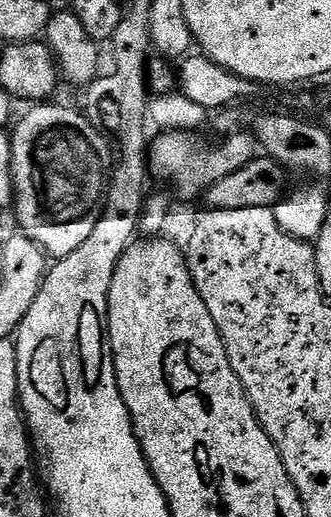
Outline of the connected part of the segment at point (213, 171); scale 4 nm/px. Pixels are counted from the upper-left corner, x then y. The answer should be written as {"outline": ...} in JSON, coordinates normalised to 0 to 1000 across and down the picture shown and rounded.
{"outline":[[[514,251],[474,257],[447,284],[447,325],[462,346],[523,352],[544,383],[592,383],[625,377],[628,366],[659,348],[683,348],[719,325],[743,325],[779,304],[779,277],[758,257],[701,259],[668,282],[613,275],[589,255]]]}

